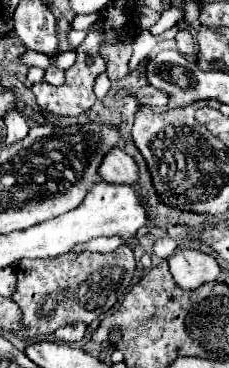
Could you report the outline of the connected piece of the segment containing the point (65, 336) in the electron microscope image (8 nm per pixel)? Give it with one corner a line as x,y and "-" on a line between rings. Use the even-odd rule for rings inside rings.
75,324
75,326
63,326
59,328
53,336
55,340
59,342
67,342
67,344
75,344
75,342
81,342
83,336
85,336
85,326
83,324

